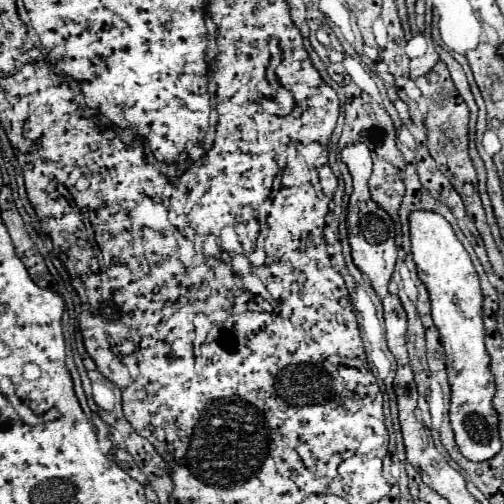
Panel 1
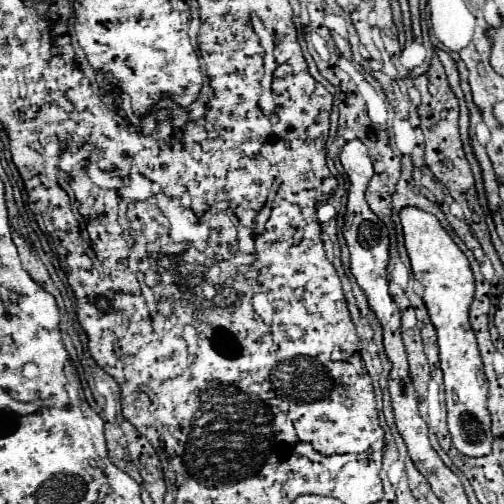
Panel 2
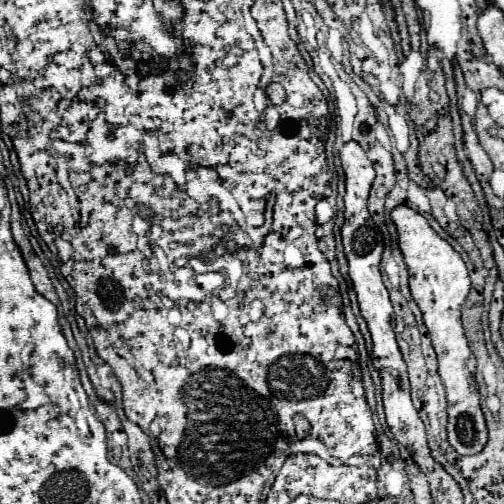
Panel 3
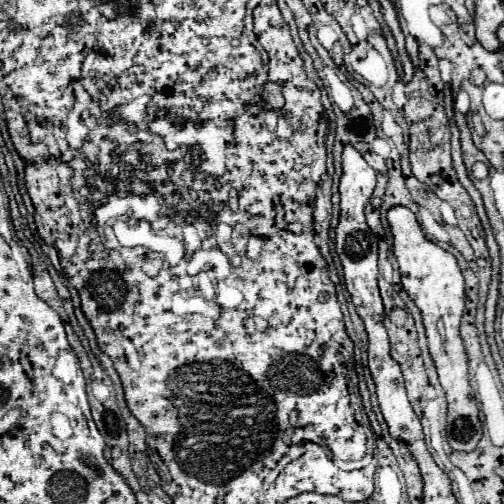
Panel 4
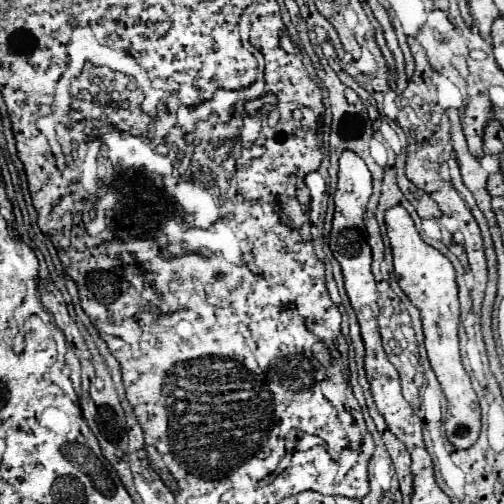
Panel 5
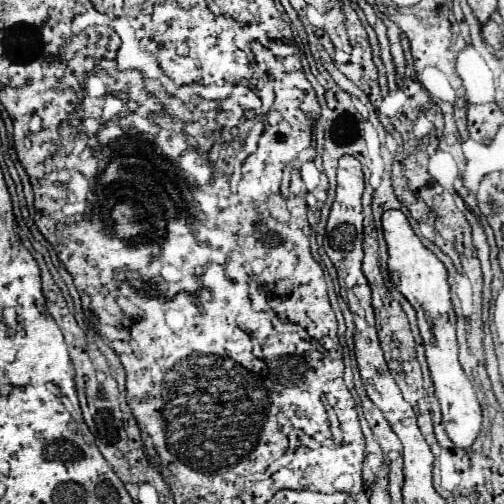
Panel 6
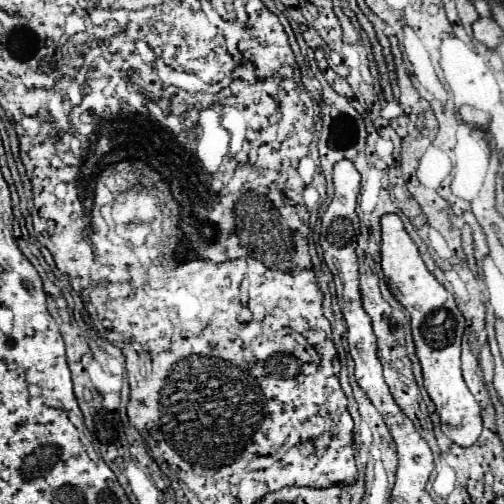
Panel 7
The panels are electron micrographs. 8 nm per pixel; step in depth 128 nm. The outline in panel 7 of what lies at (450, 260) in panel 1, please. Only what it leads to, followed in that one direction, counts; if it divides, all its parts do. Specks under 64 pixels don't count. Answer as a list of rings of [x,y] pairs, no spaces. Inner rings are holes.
[[[386,214],[382,224],[382,270],[390,292],[412,316],[412,336],[424,372],[424,386],[436,404],[442,420],[442,432],[458,446],[472,446],[482,432],[480,406],[470,394],[460,372],[460,340],[464,334],[464,316],[454,296],[430,274],[418,246],[404,230],[398,214]]]

